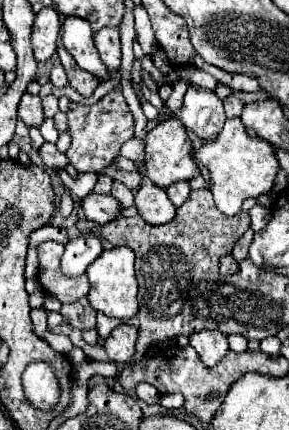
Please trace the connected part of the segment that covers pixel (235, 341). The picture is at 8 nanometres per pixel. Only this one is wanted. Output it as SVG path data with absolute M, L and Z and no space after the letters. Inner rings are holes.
M228 335L228 345L236 353L244 353L248 349L248 339L242 335Z

